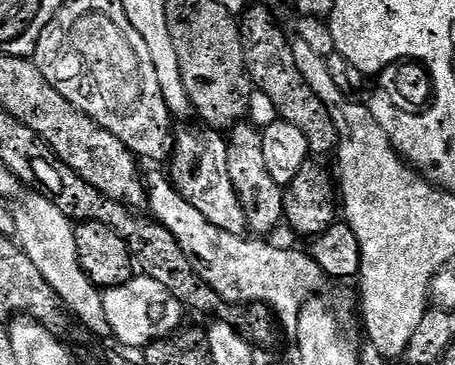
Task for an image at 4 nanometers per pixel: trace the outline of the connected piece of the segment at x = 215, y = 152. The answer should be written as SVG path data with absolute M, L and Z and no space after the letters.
M199 127L177 128L170 158L170 179L180 195L199 210L210 223L230 235L245 237L248 233L245 211L230 179L228 169L229 144L219 130Z

